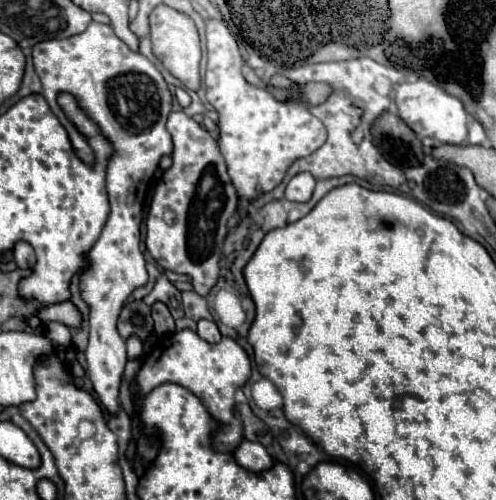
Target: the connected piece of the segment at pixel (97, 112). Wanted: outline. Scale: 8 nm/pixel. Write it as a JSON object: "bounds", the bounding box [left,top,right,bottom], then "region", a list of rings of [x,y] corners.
{"bounds":[32,21,172,415],"region":[[[92,21],[88,29],[80,35],[68,37],[68,39],[50,39],[34,45],[32,49],[34,67],[42,81],[42,95],[48,101],[52,113],[58,117],[62,127],[66,129],[70,143],[72,143],[77,156],[86,163],[92,163],[95,159],[88,142],[76,127],[68,121],[68,117],[62,113],[62,109],[56,103],[56,95],[60,91],[68,91],[78,97],[78,103],[92,115],[92,119],[100,125],[100,129],[108,135],[108,139],[114,145],[114,155],[108,163],[108,179],[106,189],[110,197],[110,217],[102,229],[102,235],[98,241],[86,251],[86,269],[80,271],[80,297],[90,307],[90,343],[86,349],[88,359],[88,371],[94,385],[94,393],[98,401],[108,409],[110,415],[118,413],[118,389],[126,365],[126,341],[116,331],[116,319],[118,313],[128,299],[128,295],[146,285],[148,273],[146,273],[146,261],[140,250],[140,223],[144,219],[144,204],[148,191],[148,185],[153,178],[154,171],[158,169],[160,157],[170,155],[170,133],[166,133],[166,117],[172,111],[172,95],[168,91],[166,81],[162,79],[160,71],[154,67],[150,59],[146,59],[140,51],[132,51],[120,37],[116,37],[114,29],[110,25],[102,25]]]}

